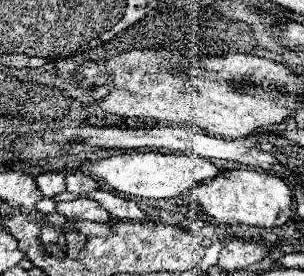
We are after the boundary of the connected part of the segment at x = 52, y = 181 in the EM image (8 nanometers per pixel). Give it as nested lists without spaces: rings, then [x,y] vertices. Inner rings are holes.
[[[46,172],[46,174],[38,174],[36,176],[36,184],[40,188],[40,192],[48,198],[54,198],[56,194],[66,192],[66,180],[62,172]]]

